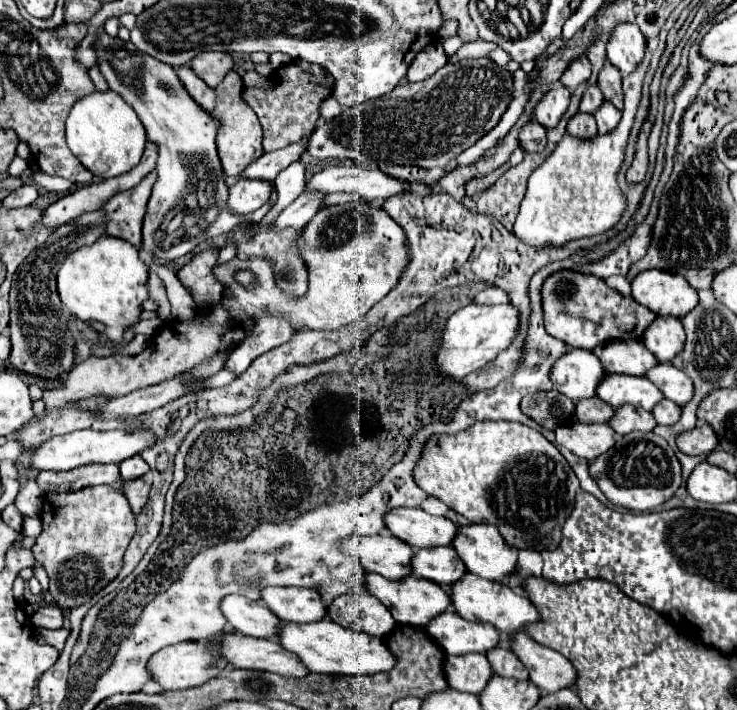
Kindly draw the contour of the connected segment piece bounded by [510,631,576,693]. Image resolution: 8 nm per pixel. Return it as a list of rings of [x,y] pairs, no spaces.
[[[524,631],[518,637],[510,637],[510,651],[526,665],[530,681],[540,687],[540,691],[554,693],[562,687],[572,687],[576,673],[572,663],[554,649],[538,645]]]

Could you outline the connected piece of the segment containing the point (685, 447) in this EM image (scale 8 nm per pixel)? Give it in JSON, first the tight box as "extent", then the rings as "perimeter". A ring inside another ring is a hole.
{"extent":[676,423,718,455],"perimeter":[[[704,423],[686,433],[680,433],[676,437],[676,445],[686,455],[708,455],[718,445],[718,439],[716,433],[710,429],[710,425]]]}

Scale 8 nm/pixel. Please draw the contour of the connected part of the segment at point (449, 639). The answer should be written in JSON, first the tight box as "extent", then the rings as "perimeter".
{"extent":[426,613,498,655],"perimeter":[[[442,613],[426,625],[426,633],[444,653],[464,655],[464,653],[486,653],[496,647],[498,631],[490,625],[478,625],[478,621],[466,621],[456,613]]]}

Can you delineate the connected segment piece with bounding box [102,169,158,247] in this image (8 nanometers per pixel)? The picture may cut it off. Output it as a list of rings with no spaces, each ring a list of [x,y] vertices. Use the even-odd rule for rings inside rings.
[[[156,169],[144,177],[134,189],[114,195],[102,209],[108,215],[106,233],[114,237],[122,237],[130,241],[134,247],[140,247],[142,243],[142,219],[146,213],[146,205],[150,199],[150,189],[154,187],[154,181],[158,179]]]

